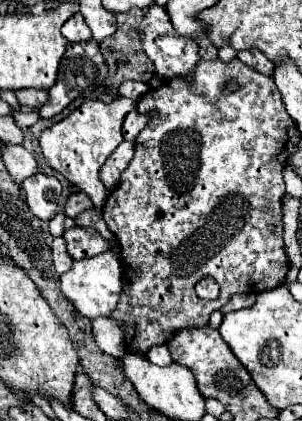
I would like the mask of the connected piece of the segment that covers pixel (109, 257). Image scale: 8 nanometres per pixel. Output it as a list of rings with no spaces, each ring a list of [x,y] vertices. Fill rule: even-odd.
[[[101,253],[91,259],[73,261],[73,267],[59,277],[61,293],[69,299],[69,303],[89,319],[109,317],[119,301],[119,293],[123,289],[121,283],[121,261],[115,253]]]

